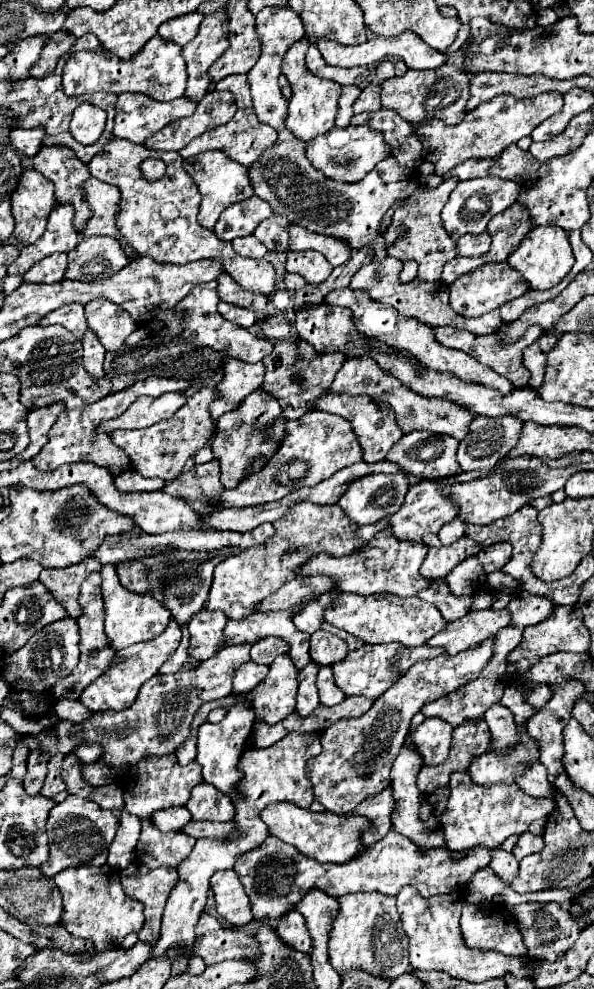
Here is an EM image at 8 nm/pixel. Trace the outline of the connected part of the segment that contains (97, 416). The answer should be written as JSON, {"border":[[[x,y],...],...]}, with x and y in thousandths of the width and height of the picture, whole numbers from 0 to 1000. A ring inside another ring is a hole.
{"border":[[[251,381],[244,385],[231,385],[227,389],[207,393],[207,395],[197,395],[197,397],[187,397],[184,401],[177,403],[167,403],[163,407],[157,410],[143,410],[136,414],[109,414],[93,430],[86,432],[82,436],[82,446],[79,450],[59,460],[56,464],[56,470],[66,474],[66,476],[93,476],[96,472],[109,470],[109,468],[126,468],[126,466],[153,466],[160,468],[163,472],[177,472],[190,482],[210,478],[221,474],[221,468],[217,468],[217,462],[184,444],[184,438],[167,438],[167,430],[170,426],[177,424],[194,424],[200,422],[227,403],[241,401],[241,399],[251,399],[251,401],[268,401],[274,397],[285,397],[285,395],[305,395],[311,397],[318,391],[318,385],[298,385],[298,383],[274,383],[274,381]]]}

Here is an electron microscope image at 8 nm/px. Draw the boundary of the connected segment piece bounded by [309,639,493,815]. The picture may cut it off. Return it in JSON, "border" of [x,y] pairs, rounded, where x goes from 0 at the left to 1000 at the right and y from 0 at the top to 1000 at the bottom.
{"border":[[[816,646],[803,654],[776,658],[766,664],[746,660],[739,664],[705,668],[648,703],[641,703],[614,723],[574,727],[574,731],[547,737],[540,743],[540,763],[520,767],[520,788],[527,792],[530,808],[544,812],[551,820],[584,824],[618,806],[655,796],[655,780],[678,755],[695,723],[715,711],[779,695],[793,687],[803,687],[816,670],[823,670],[823,664],[830,664],[830,646]]]}

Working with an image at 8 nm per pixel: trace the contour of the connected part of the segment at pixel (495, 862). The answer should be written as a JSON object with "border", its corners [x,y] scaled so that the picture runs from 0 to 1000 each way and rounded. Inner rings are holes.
{"border":[[[830,858],[830,860],[827,860],[823,877],[830,879],[830,883],[833,883],[837,887],[843,887],[843,891],[847,891],[850,895],[860,895],[864,889],[870,887],[874,871],[870,871],[860,862],[854,862],[854,860],[847,860],[847,858]]]}

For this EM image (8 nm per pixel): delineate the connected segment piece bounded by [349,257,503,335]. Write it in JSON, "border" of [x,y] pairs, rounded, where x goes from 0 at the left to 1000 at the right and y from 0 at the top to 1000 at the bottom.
{"border":[[[645,262],[645,264],[628,264],[614,270],[608,270],[594,282],[591,282],[591,292],[611,292],[625,298],[625,302],[635,302],[638,306],[652,306],[658,310],[665,310],[675,319],[682,321],[699,321],[705,323],[709,327],[715,329],[726,329],[726,331],[766,331],[766,333],[786,333],[786,335],[796,335],[800,339],[823,339],[830,335],[837,335],[843,329],[847,329],[847,323],[840,319],[840,314],[827,314],[820,319],[813,319],[810,323],[786,323],[786,321],[776,321],[769,319],[759,308],[756,308],[756,288],[749,284],[736,284],[736,286],[715,286],[715,284],[692,284],[692,286],[675,286],[672,282],[672,276],[675,276],[675,270],[678,266],[672,262]]]}

